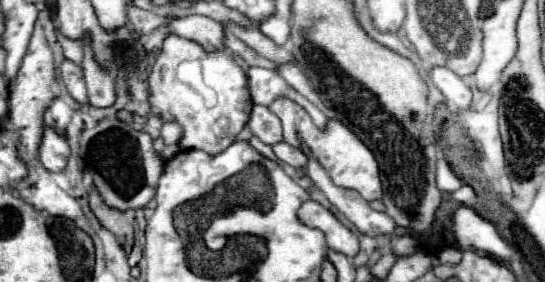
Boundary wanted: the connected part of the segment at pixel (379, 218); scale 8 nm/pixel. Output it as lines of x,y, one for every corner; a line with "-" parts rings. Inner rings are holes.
300,143
302,153
306,155
308,163
304,167
306,175
312,179
312,183
328,197
328,201
342,211
362,233
376,237
382,233
394,233
396,223
392,221
390,215
374,211
370,207
370,203
366,199
362,199
362,195
354,189
342,189
338,185
334,185
328,177
328,173
324,171
324,167
318,163
318,159
310,153
310,149
306,147
306,143

